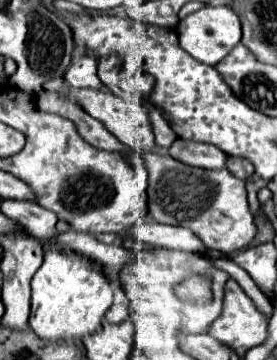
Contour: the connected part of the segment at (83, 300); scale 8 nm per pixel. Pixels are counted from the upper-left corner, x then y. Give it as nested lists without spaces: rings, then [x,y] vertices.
[[[45,250],[43,266],[33,276],[31,288],[33,288],[33,300],[31,300],[29,324],[39,338],[49,340],[49,342],[65,340],[65,338],[81,338],[81,336],[87,336],[89,332],[95,332],[97,328],[101,328],[103,316],[109,310],[109,306],[113,304],[113,282],[103,272],[103,264],[99,264],[97,260],[87,258],[79,252],[67,254],[67,252],[59,252],[59,250]]]

